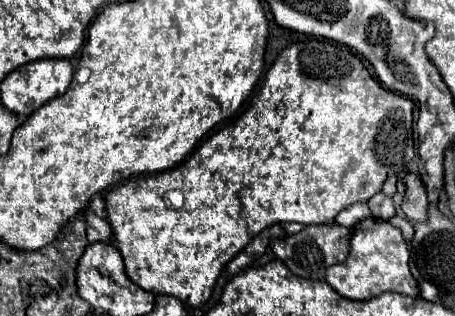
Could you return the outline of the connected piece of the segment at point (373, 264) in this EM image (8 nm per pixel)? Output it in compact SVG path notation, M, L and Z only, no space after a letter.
M367 218L355 226L349 242L349 256L345 262L327 270L327 282L349 300L371 300L383 292L397 292L411 298L419 296L419 286L409 272L409 246L401 230L385 220Z

